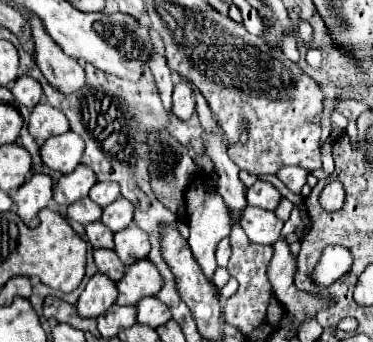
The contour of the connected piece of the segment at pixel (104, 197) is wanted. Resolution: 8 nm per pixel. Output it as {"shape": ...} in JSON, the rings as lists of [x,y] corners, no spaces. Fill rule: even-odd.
{"shape":[[[97,182],[91,190],[89,190],[89,198],[99,204],[101,208],[105,208],[107,204],[111,204],[115,198],[119,198],[119,184],[117,182]]]}

